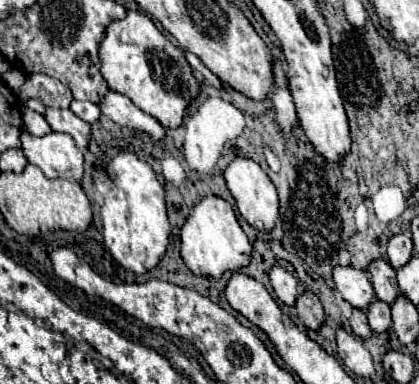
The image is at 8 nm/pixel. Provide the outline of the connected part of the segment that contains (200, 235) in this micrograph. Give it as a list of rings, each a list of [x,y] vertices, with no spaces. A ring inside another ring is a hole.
[[[205,196],[193,208],[181,228],[181,258],[185,266],[197,276],[219,278],[223,276],[223,272],[235,272],[249,264],[251,250],[253,246],[241,230],[235,210],[219,196]]]

